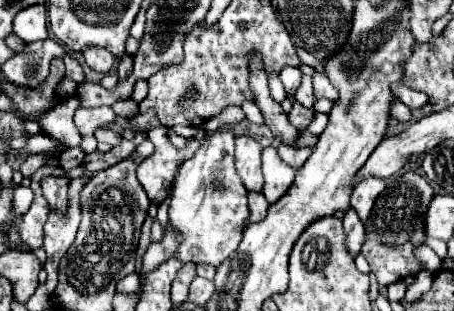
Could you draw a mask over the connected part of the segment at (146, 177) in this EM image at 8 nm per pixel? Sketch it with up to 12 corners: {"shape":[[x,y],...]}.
{"shape":[[164,127],[150,129],[156,153],[140,163],[138,181],[162,205],[176,167],[194,157],[200,141],[184,149],[168,141]]}

